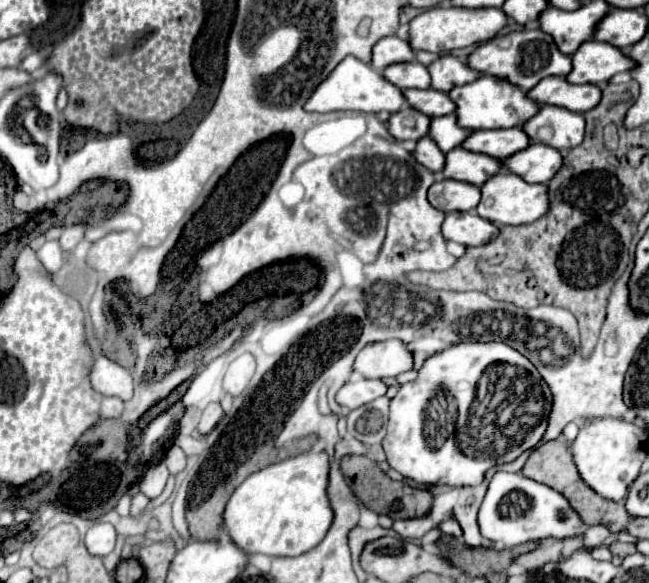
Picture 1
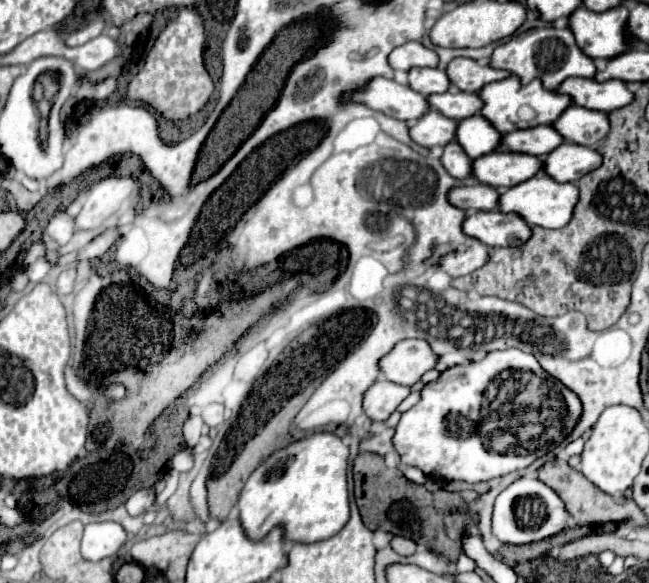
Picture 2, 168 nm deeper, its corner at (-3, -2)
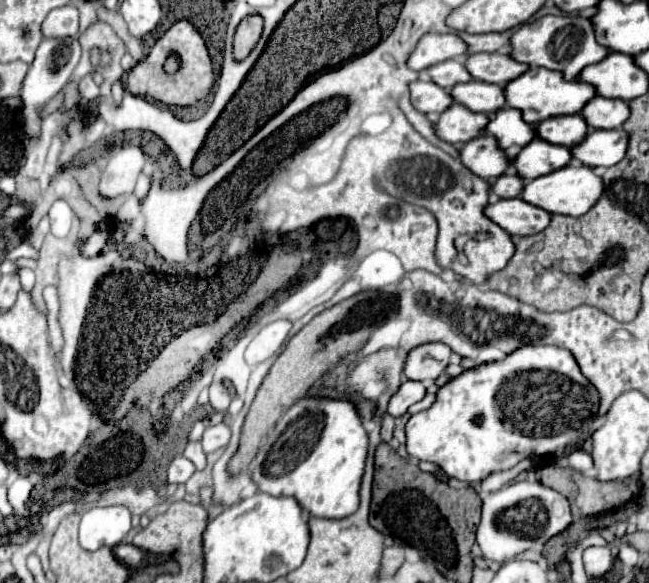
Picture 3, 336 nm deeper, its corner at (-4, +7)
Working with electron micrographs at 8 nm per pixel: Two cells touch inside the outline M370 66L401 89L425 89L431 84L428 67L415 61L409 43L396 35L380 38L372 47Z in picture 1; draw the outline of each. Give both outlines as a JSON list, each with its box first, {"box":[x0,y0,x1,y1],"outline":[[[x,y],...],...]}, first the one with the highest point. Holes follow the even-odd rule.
[{"box":[370,35,415,71],"outline":[[[396,35],[380,38],[372,47],[370,66],[382,71],[391,64],[415,61],[415,53],[409,43]]]},{"box":[381,61,431,89],"outline":[[[417,61],[391,64],[381,71],[382,76],[401,89],[425,89],[431,84],[428,67]]]}]

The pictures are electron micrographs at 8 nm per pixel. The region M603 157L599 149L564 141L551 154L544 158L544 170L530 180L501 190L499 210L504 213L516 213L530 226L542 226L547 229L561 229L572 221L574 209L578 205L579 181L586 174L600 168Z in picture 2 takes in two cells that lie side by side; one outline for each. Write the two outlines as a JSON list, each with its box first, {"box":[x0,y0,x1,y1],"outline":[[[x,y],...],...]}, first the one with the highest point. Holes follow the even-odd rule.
[{"box":[543,141,603,183],"outline":[[[564,141],[551,154],[544,158],[543,173],[550,175],[557,182],[579,183],[580,178],[600,168],[603,157],[599,149]]]},{"box":[499,172,579,229],"outline":[[[541,172],[526,182],[501,190],[499,210],[504,213],[516,213],[533,227],[561,229],[572,221],[574,209],[578,205],[579,192],[577,183],[557,182],[550,175]]]}]

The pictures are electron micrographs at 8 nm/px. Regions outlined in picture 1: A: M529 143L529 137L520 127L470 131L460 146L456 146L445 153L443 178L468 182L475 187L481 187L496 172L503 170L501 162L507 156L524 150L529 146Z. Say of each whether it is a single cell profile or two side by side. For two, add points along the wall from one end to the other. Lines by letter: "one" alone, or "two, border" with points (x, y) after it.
A: two, border (460, 145), (468, 150), (486, 153), (502, 160)

